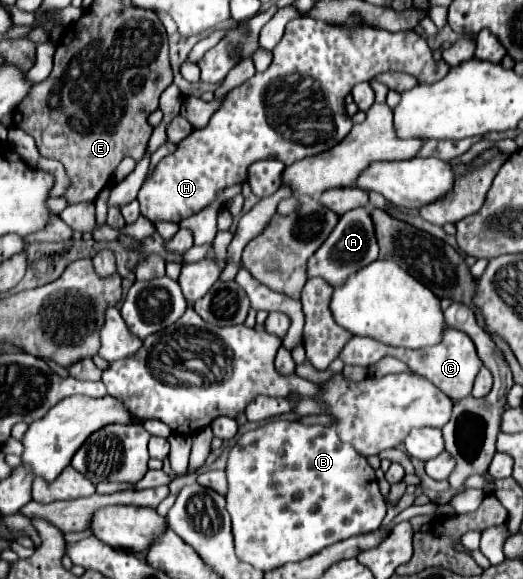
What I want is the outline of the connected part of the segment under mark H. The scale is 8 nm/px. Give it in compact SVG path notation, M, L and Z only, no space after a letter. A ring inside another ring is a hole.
M298 17L286 25L282 41L274 47L274 61L264 73L256 73L244 85L232 89L226 95L220 111L216 111L210 123L202 129L192 131L184 141L178 143L176 151L166 155L154 171L148 175L146 183L138 193L140 213L152 223L174 221L180 223L202 211L216 199L216 191L228 185L246 183L248 167L260 159L280 159L284 165L300 161L310 155L318 155L328 147L340 143L352 129L352 119L346 115L344 99L356 83L370 82L376 75L386 71L404 71L418 75L420 83L434 83L448 73L444 61L434 61L426 39L414 31L390 33L384 29L362 31L358 39L346 39L338 27L330 27L326 21Z

